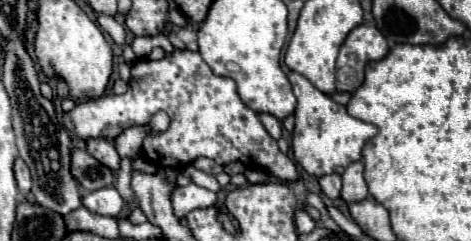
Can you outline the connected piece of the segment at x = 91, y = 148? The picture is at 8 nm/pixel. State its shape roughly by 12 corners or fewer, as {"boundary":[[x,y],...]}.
{"boundary":[[87,140],[87,152],[113,172],[119,170],[119,154],[113,142]]}

